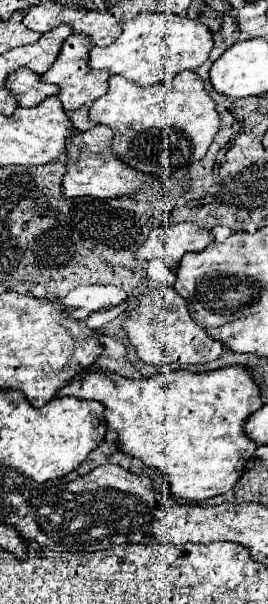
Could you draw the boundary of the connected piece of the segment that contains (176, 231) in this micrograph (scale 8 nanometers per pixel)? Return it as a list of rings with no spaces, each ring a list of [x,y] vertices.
[[[175,224],[175,226],[165,226],[165,228],[155,228],[147,236],[147,242],[139,246],[135,256],[139,260],[153,260],[161,258],[169,264],[177,264],[183,254],[187,252],[199,252],[205,250],[207,244],[213,242],[213,236],[209,230],[203,230],[195,224]]]

